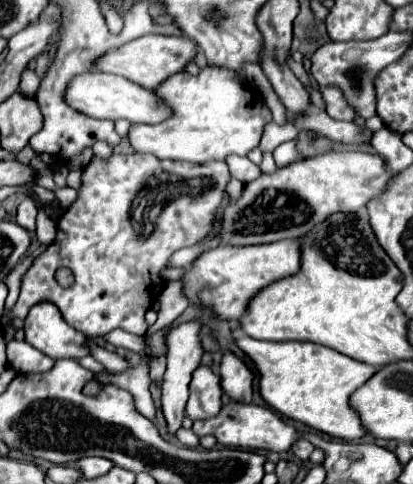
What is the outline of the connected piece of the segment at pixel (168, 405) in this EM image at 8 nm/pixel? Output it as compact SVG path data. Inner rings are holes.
M187 321L175 327L167 337L167 371L163 375L163 413L169 425L169 433L175 433L181 427L183 415L185 415L185 403L187 403L187 385L191 381L191 373L197 369L201 357L203 357L203 345L201 345L201 323L199 321Z

